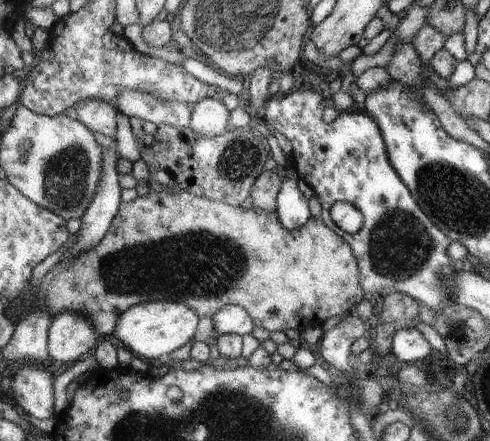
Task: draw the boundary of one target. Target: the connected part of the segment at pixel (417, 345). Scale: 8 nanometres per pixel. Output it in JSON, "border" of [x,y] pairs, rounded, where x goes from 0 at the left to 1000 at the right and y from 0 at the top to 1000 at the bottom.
{"border":[[[831,744],[806,757],[798,800],[814,819],[841,825],[849,819],[865,821],[869,810],[882,800],[882,787],[853,746]]]}

